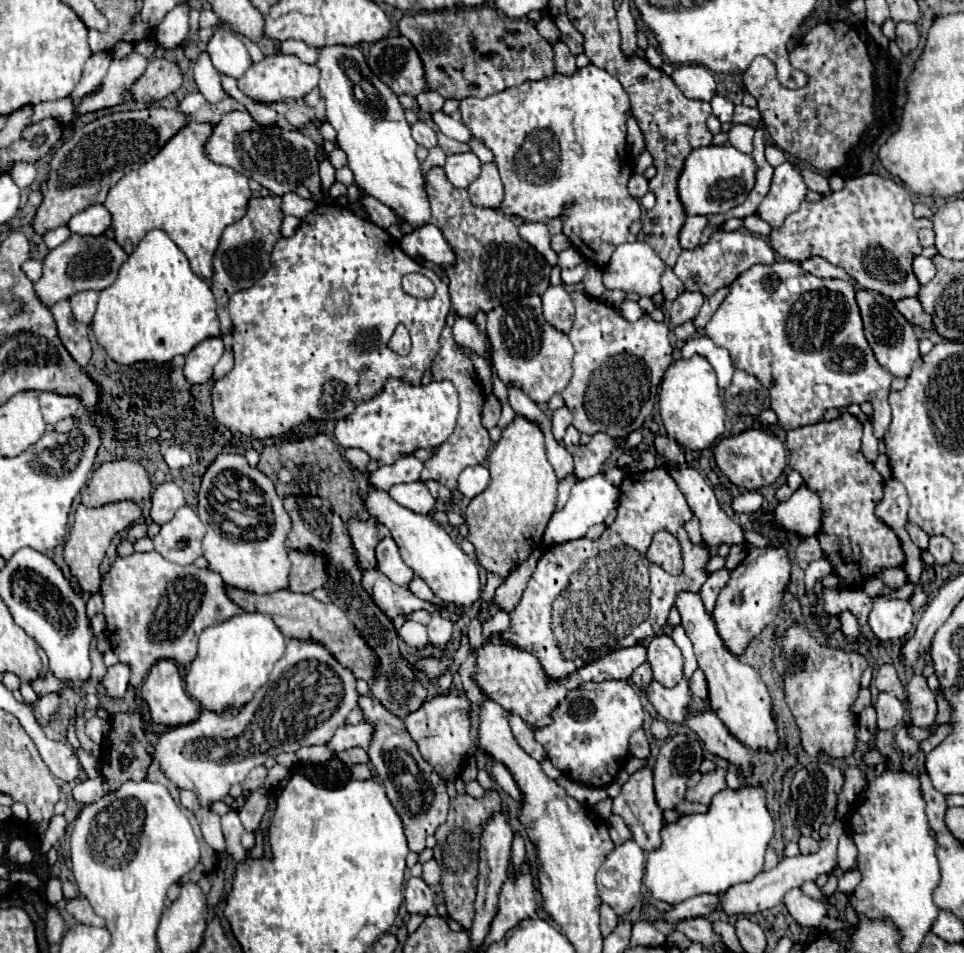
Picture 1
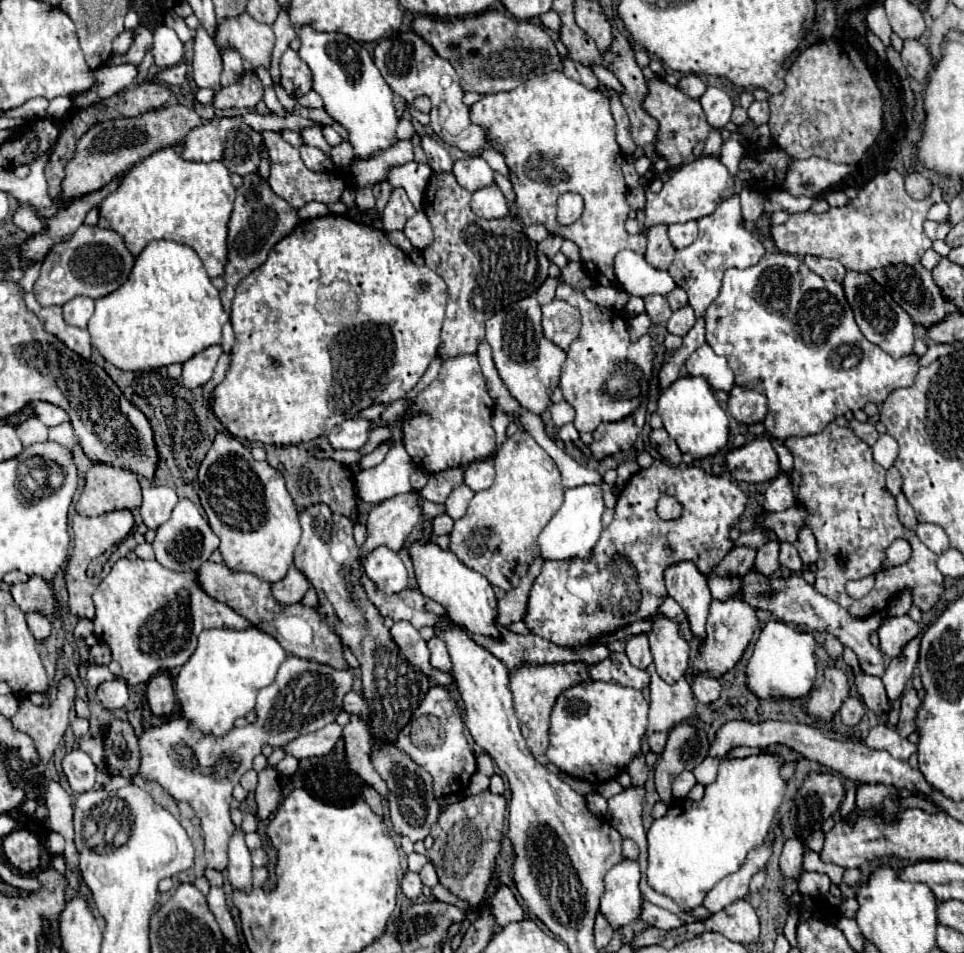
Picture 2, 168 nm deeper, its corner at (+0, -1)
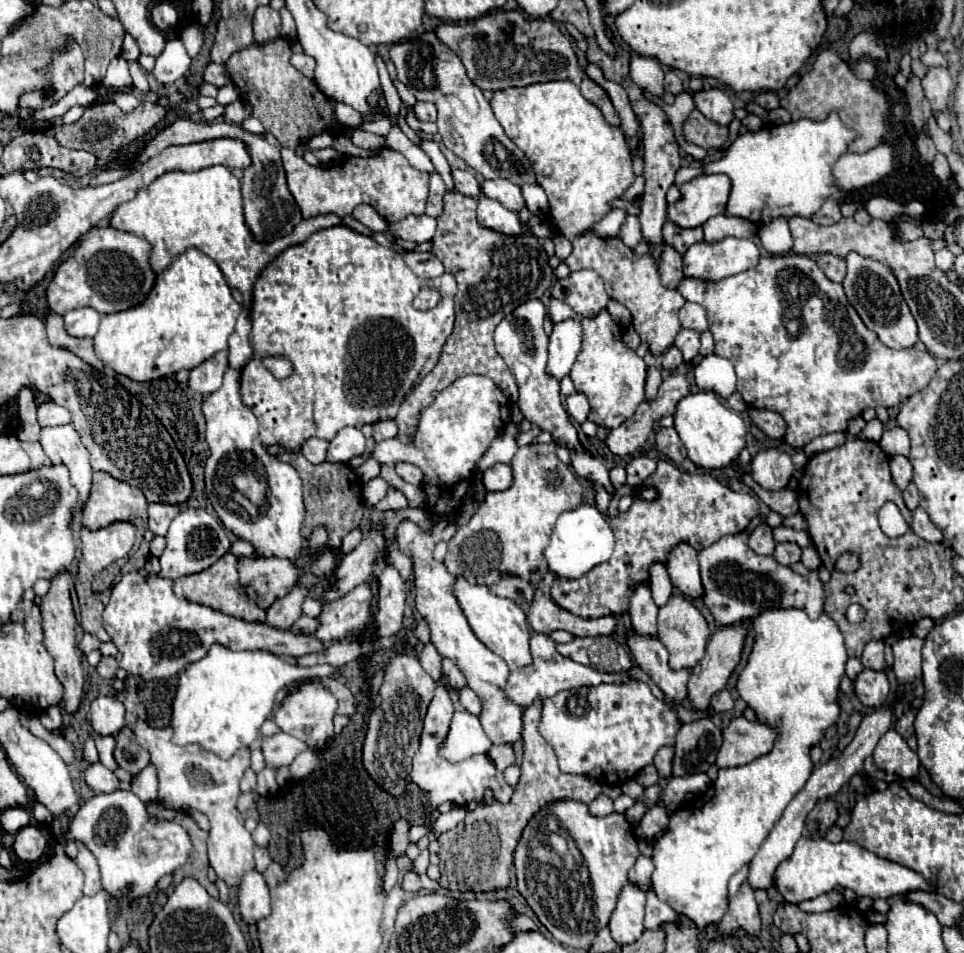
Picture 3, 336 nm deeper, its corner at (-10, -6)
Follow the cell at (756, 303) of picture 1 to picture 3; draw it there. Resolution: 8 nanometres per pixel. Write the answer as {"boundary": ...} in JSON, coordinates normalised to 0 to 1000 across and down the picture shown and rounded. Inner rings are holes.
{"boundary":[[[823,264],[791,269],[783,281],[750,292],[748,296],[711,292],[704,298],[704,306],[712,316],[731,321],[735,346],[742,355],[742,371],[760,380],[765,411],[769,411],[775,426],[808,432],[816,443],[814,464],[821,468],[835,468],[845,458],[877,451],[879,443],[897,428],[933,426],[957,409],[972,388],[970,376],[960,367],[920,365],[910,350],[893,338],[887,323],[879,317],[874,300],[862,296],[839,269]]]}

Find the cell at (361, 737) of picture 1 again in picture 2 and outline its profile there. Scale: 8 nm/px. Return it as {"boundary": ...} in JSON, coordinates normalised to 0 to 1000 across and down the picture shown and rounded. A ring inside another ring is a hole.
{"boundary":[[[343,759],[327,769],[308,773],[306,778],[298,780],[294,786],[304,790],[304,794],[314,796],[314,794],[335,794],[348,786],[348,782],[354,778],[354,761]]]}

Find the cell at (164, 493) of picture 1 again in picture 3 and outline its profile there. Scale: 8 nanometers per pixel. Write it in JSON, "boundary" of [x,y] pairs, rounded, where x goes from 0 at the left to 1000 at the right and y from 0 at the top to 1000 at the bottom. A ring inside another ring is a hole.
{"boundary":[[[155,529],[155,556],[163,562],[171,562],[177,546],[186,539],[184,531],[175,529]]]}

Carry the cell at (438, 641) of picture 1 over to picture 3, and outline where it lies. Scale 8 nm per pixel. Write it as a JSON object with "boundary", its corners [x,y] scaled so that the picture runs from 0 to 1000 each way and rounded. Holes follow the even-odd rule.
{"boundary":[[[460,693],[460,707],[466,711],[466,720],[470,724],[478,724],[478,722],[484,720],[482,709],[478,707],[478,703],[468,693]]]}

